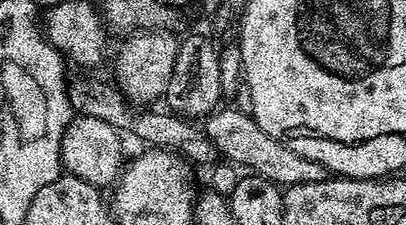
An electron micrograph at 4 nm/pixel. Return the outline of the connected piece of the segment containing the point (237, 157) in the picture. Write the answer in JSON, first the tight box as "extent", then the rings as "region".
{"extent":[204,109,328,188],"region":[[[219,109],[214,114],[205,116],[204,130],[224,159],[231,159],[232,162],[246,167],[242,169],[247,172],[271,179],[273,183],[283,188],[292,185],[308,185],[312,181],[324,181],[328,178],[324,165],[316,161],[308,161],[308,157],[300,157],[300,153],[292,153],[292,149],[276,141],[276,137],[268,137],[268,133],[260,129],[260,125],[251,114],[240,112],[237,109],[230,109],[230,111]]]}

